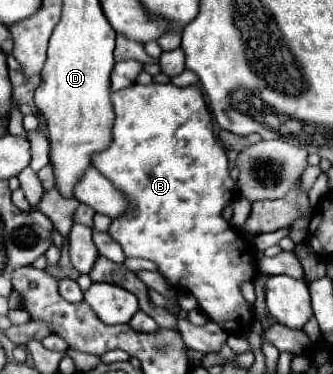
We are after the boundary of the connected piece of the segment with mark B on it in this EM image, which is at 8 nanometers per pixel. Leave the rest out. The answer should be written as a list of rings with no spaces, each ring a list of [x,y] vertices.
[[[152,82],[148,86],[142,86],[142,84],[132,84],[128,88],[122,88],[122,90],[116,90],[112,92],[112,106],[114,106],[114,112],[116,112],[116,120],[114,120],[114,126],[112,126],[112,146],[100,154],[94,154],[92,156],[92,162],[94,162],[94,168],[98,168],[118,190],[122,190],[128,200],[130,200],[130,208],[124,216],[112,220],[112,226],[108,230],[108,234],[122,246],[126,258],[146,258],[146,260],[152,260],[156,262],[158,266],[158,272],[174,286],[174,288],[182,288],[186,292],[190,292],[196,300],[198,300],[198,306],[200,306],[200,312],[216,322],[222,330],[226,332],[242,332],[254,318],[254,310],[252,310],[252,304],[246,302],[246,298],[242,296],[240,292],[240,286],[248,280],[254,280],[256,276],[256,252],[254,252],[254,258],[244,258],[244,250],[248,250],[250,242],[246,238],[242,238],[240,234],[236,234],[236,230],[232,230],[232,226],[222,218],[222,208],[228,200],[232,200],[236,196],[236,182],[230,178],[230,168],[228,168],[228,158],[226,158],[226,152],[224,148],[220,146],[218,138],[214,136],[214,130],[212,130],[212,116],[208,112],[208,106],[204,102],[204,96],[200,92],[198,86],[186,86],[186,88],[178,88],[174,86],[172,82],[168,84],[158,84],[158,82]]]

